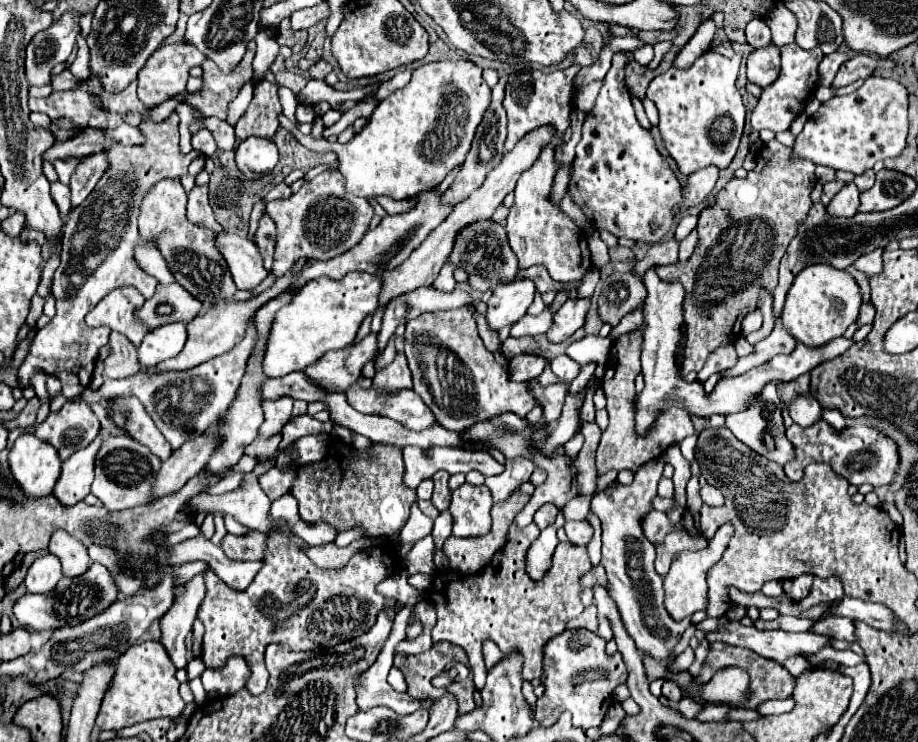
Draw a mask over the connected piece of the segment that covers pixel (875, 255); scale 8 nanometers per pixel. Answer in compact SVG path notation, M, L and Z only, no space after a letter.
M882 248L870 252L870 254L862 254L862 258L858 258L852 266L858 268L860 272L868 274L868 276L874 276L874 274L880 274L882 272Z

